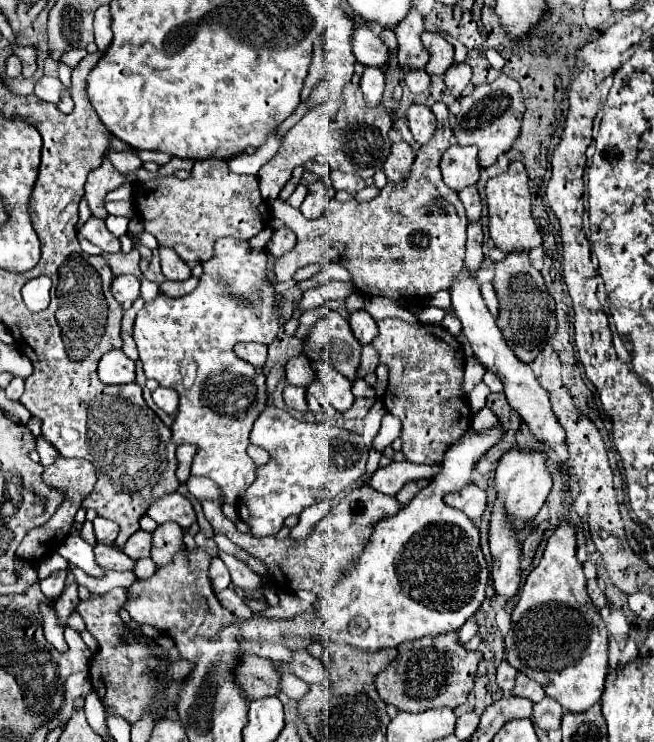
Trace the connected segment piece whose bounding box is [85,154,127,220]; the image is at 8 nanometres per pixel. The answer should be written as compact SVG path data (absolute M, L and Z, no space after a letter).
M109 154L103 156L103 164L89 172L87 182L85 182L85 198L89 202L89 208L93 212L93 216L97 218L107 218L107 210L103 208L103 198L107 192L119 188L121 184L127 182L127 176L121 174L109 160Z

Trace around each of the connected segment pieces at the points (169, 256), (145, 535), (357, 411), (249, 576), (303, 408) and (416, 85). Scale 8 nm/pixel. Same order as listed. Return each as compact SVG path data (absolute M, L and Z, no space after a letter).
M159 248L159 256L161 256L161 272L167 280L175 280L175 282L183 282L191 276L191 270L185 266L183 260L177 260L177 252L171 248Z
M137 530L123 546L123 552L133 560L149 556L149 550L151 550L151 534L143 530Z
M356 398L353 406L344 414L342 414L342 416L345 419L365 418L373 404L375 404L374 398Z
M219 552L217 554L219 560L223 560L223 564L229 568L231 572L231 580L237 588L245 588L245 590L255 590L261 584L261 578L239 558L235 558L233 554L227 552Z
M285 386L283 390L283 400L289 408L299 410L299 412L307 412L307 402L305 402L305 388L295 388L295 386Z
M415 70L405 74L405 82L413 94L423 94L431 88L431 76L425 70Z

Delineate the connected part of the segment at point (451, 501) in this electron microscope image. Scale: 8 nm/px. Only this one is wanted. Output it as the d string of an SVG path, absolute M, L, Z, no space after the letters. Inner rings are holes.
M469 484L461 492L447 494L445 496L445 502L451 508L457 508L457 510L465 512L471 520L481 518L483 512L485 512L485 492L481 488L477 488L475 484Z

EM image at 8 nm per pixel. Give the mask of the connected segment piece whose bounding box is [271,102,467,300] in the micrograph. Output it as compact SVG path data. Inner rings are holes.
M437 102L433 108L433 114L437 116L437 126L433 138L425 146L419 148L411 168L411 176L401 184L401 186L391 186L387 184L379 196L357 204L355 200L349 202L337 202L331 200L325 208L325 214L317 220L307 220L305 216L299 214L297 208L291 208L283 200L275 200L271 204L271 212L275 218L281 218L295 234L297 234L297 246L293 252L285 254L275 262L275 276L279 282L293 280L293 274L307 266L313 264L313 242L319 246L319 250L327 250L333 244L343 244L345 254L343 258L349 262L349 272L353 276L355 288L359 288L361 294L367 296L387 296L387 298L397 298L397 300L421 300L425 296L431 296L439 290L449 290L453 286L453 278L463 270L463 258L465 258L465 209L458 193L449 190L443 184L441 178L440 161L446 151L445 138L451 140L451 124L449 124L449 110L443 102Z

